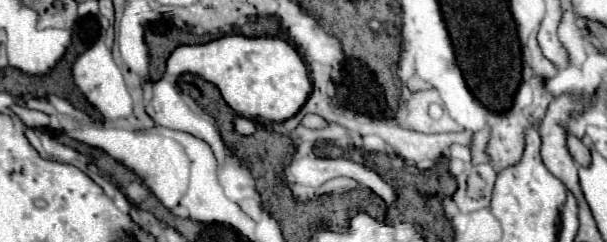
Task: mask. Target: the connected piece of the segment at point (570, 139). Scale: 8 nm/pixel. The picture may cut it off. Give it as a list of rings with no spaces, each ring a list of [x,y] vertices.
[[[567,135],[567,147],[569,147],[569,153],[573,155],[573,159],[581,165],[581,167],[589,167],[591,165],[591,151],[575,137],[575,135]]]

